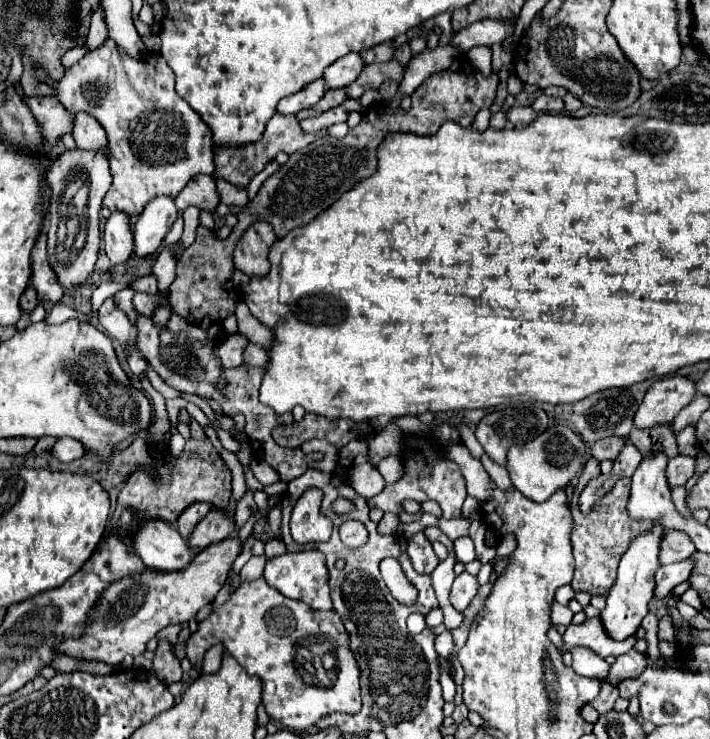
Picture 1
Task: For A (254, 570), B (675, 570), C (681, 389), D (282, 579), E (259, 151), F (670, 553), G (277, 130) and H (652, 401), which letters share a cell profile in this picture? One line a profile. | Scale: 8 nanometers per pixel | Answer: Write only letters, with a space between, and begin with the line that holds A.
A
B
C H
D
E G
F

